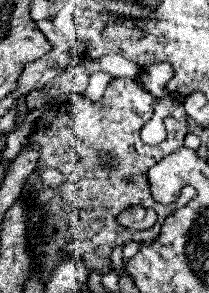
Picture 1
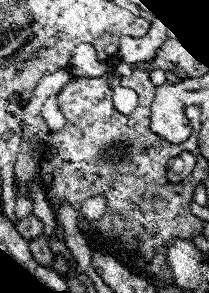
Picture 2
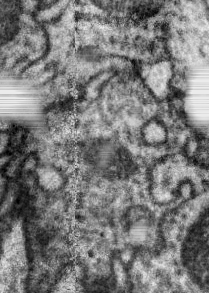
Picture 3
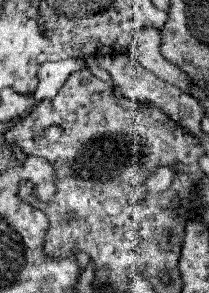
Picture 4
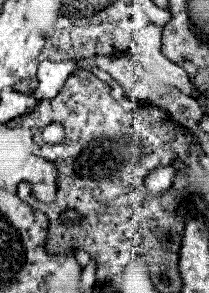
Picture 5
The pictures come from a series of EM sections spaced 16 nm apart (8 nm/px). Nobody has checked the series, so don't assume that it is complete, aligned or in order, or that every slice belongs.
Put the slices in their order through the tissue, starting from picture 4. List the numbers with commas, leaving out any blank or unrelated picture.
4, 5, 3, 2, 1

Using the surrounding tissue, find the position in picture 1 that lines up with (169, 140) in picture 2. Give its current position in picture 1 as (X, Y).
(151, 192)

